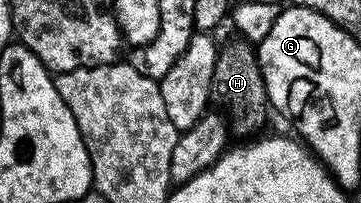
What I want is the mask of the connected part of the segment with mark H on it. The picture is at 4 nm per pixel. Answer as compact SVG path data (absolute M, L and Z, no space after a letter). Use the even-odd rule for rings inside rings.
M235 38L218 49L216 66L212 70L212 86L210 99L219 109L224 110L228 117L228 128L238 138L250 138L266 120L268 101L266 98L266 83L258 65L258 53L255 45L243 38ZM254 132L254 133L253 133Z

